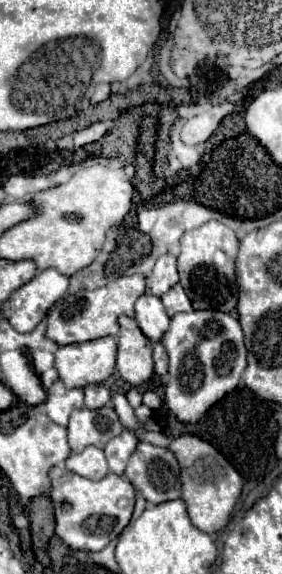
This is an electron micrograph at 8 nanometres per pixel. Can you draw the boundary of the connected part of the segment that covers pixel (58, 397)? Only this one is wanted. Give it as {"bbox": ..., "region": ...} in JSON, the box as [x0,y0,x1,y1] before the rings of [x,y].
{"bbox":[42,381,84,427],"region":[[[56,381],[48,391],[46,401],[42,403],[44,413],[58,425],[66,427],[72,411],[84,407],[84,393],[80,389],[66,389],[62,381]]]}

